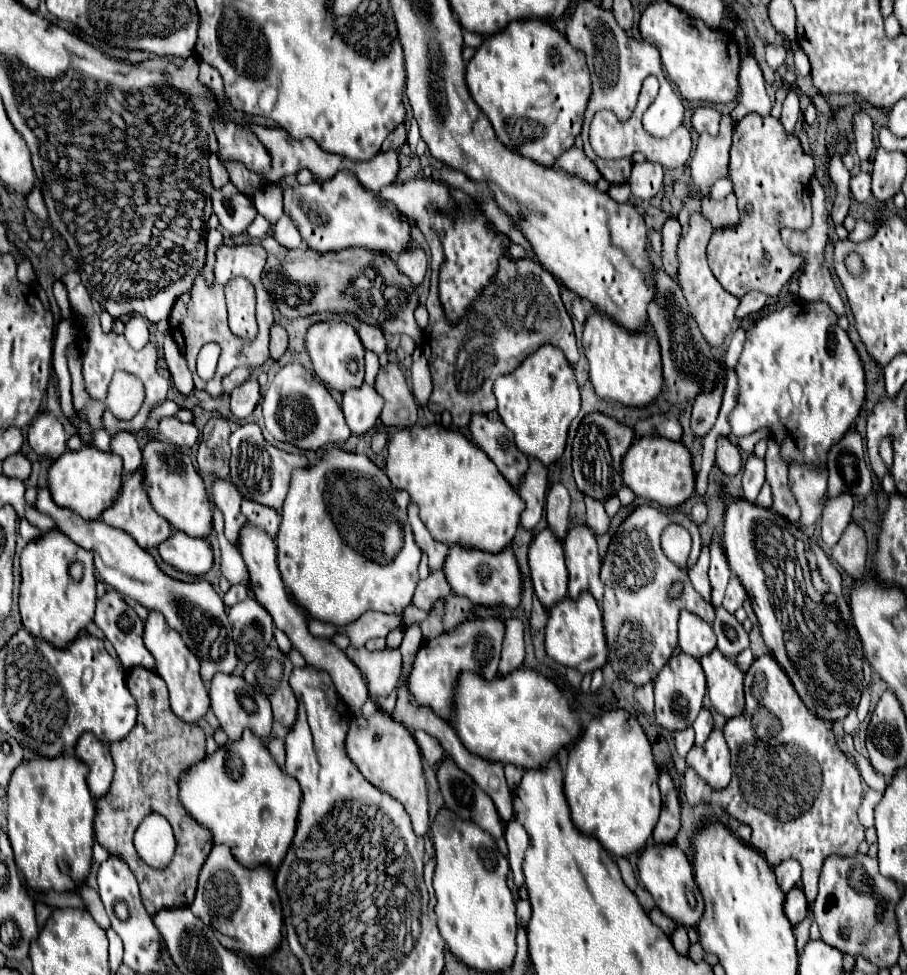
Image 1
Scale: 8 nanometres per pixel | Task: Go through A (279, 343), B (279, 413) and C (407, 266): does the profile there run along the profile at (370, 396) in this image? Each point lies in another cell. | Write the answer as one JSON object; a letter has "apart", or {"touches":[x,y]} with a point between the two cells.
{"A":"apart","B":{"touches":[346,420]},"C":"apart"}

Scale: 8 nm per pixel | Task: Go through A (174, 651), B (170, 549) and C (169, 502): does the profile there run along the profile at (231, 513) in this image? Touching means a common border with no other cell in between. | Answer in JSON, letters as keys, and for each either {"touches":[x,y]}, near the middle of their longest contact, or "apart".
{"A":"apart","B":"apart","C":{"touches":[210,499]}}

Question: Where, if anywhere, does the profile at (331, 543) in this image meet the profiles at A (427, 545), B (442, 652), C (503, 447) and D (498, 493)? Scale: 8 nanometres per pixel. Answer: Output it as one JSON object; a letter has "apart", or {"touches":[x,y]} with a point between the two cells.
{"A":{"touches":[412,529]},"B":"apart","C":"apart","D":{"touches":[397,488]}}

